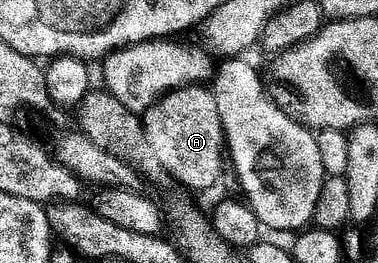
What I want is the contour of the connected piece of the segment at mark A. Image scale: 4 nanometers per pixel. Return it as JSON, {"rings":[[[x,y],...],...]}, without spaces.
{"rings":[[[185,87],[174,91],[163,101],[147,110],[146,121],[148,138],[156,148],[156,154],[164,165],[164,170],[169,178],[181,181],[183,188],[212,189],[220,181],[220,176],[226,169],[226,136],[223,115],[220,113],[220,104],[216,101],[216,94],[208,87]]]}

